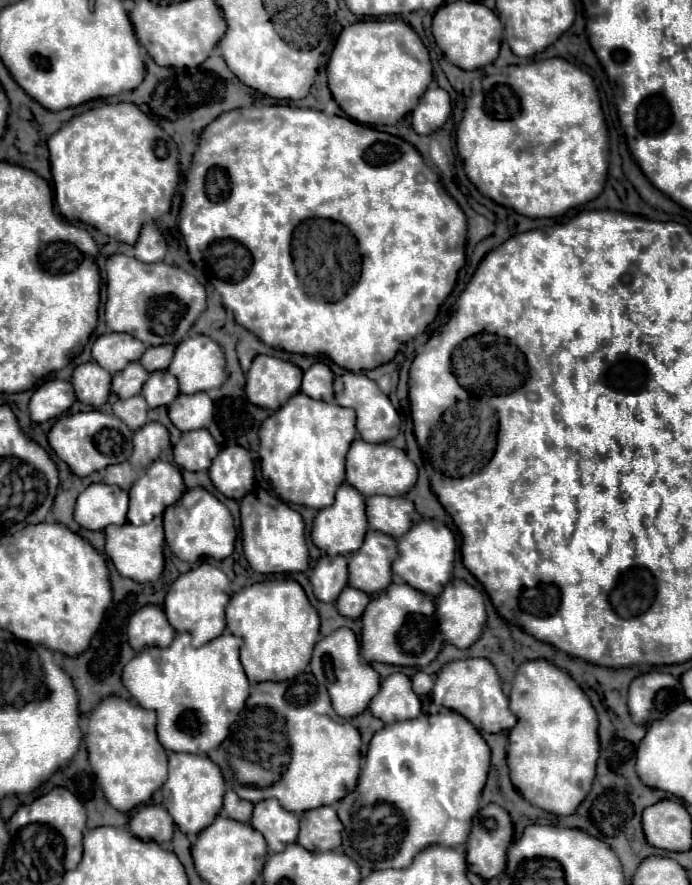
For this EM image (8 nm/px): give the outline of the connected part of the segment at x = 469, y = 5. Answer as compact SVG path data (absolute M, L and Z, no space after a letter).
M450 2L438 8L432 22L432 34L440 50L446 54L448 62L456 64L462 70L476 70L492 64L500 52L502 40L502 22L498 16L476 2Z

